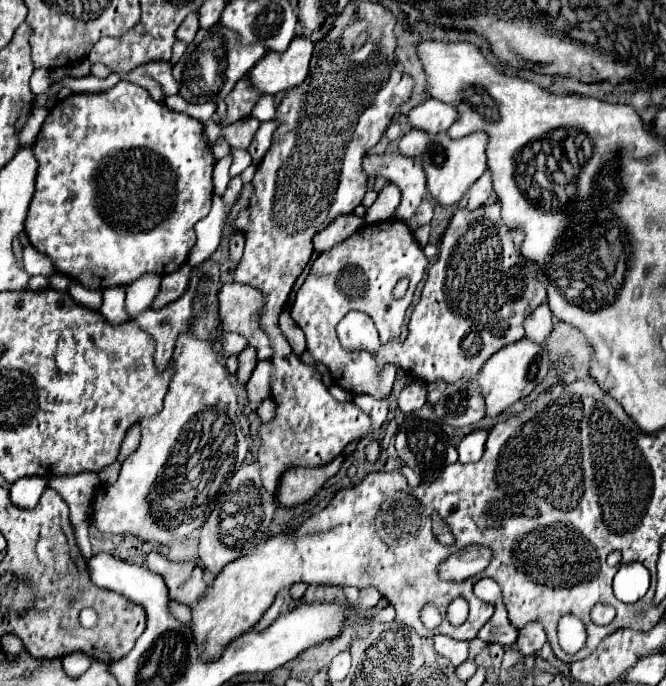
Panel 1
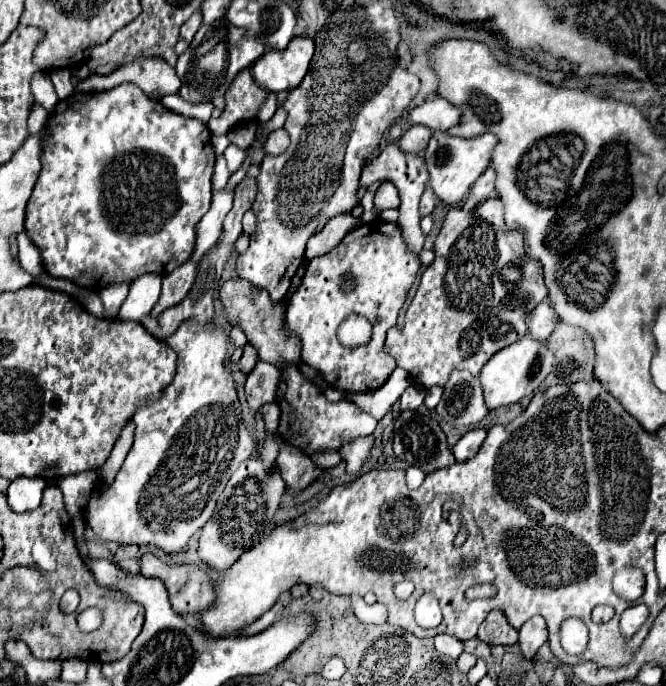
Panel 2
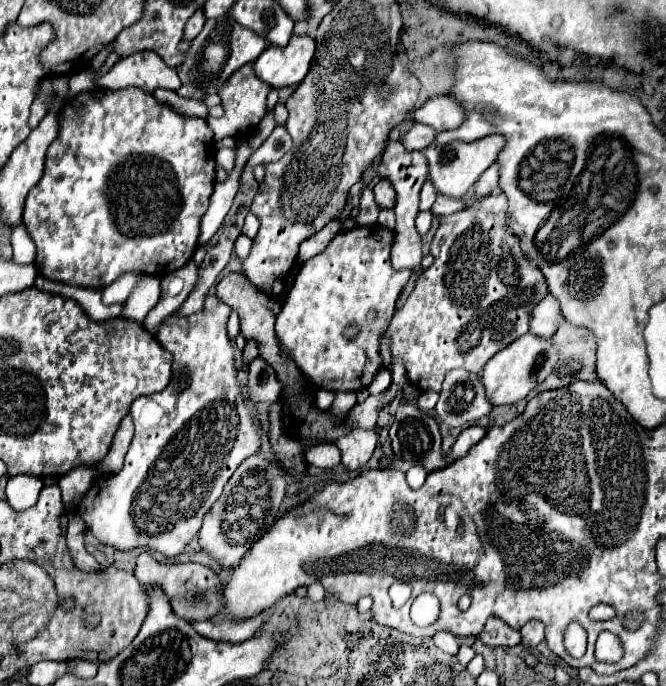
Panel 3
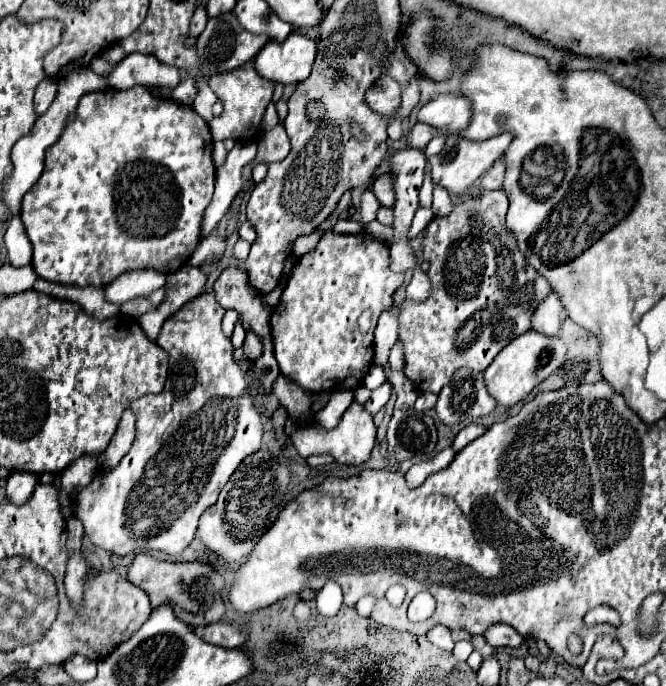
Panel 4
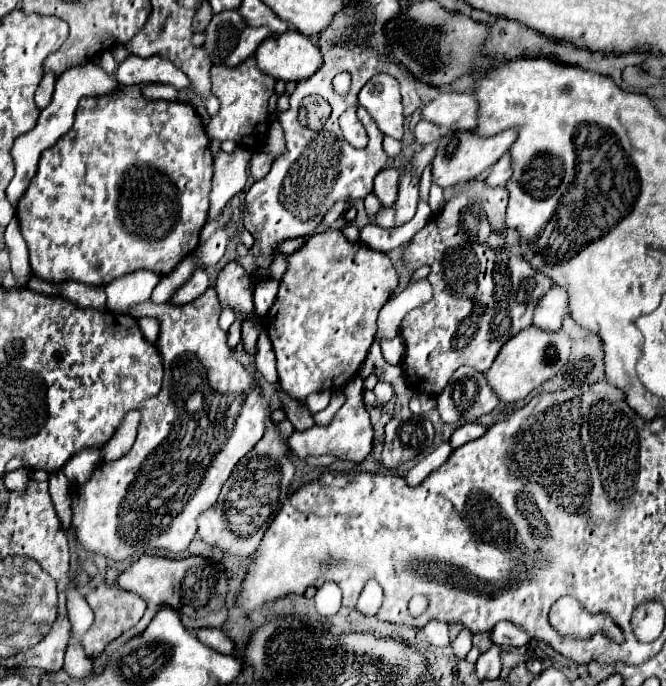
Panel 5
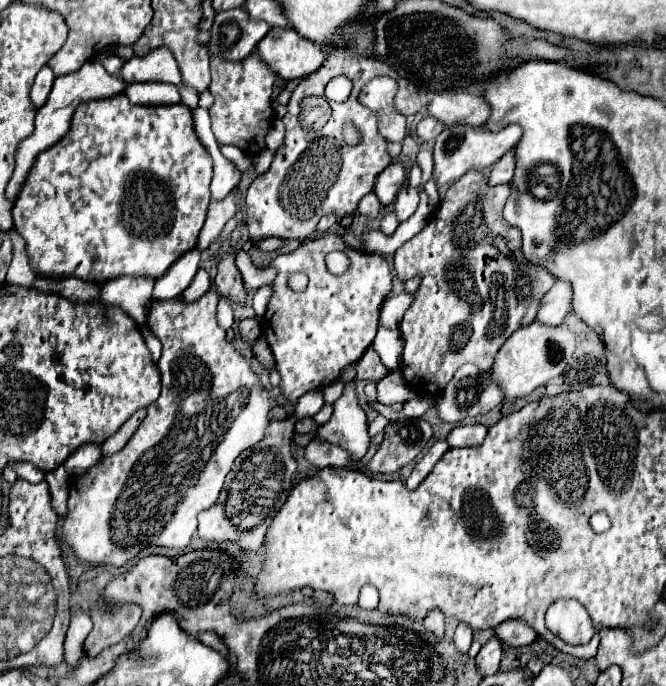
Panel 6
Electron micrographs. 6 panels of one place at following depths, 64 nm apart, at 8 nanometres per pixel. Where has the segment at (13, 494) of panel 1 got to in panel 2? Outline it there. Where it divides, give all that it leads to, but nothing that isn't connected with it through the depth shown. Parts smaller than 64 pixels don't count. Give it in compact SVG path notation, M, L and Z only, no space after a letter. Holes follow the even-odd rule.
M16 478L8 486L8 504L14 512L26 512L40 506L42 490L46 488L46 480L40 478Z

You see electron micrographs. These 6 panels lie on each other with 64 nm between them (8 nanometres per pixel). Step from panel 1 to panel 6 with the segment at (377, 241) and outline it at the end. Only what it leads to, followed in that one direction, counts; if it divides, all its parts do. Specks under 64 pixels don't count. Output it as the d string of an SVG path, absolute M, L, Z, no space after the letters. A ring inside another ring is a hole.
M324 234L316 240L308 240L296 252L270 260L268 268L276 270L276 278L272 282L272 298L262 318L262 336L282 376L282 394L290 402L296 402L308 390L338 380L338 374L366 352L376 336L380 304L392 288L392 274L382 256L356 252L348 248L338 234ZM332 250L350 254L352 264L342 276L334 276L326 270L324 256ZM292 272L308 276L304 292L292 292L286 286L286 276Z

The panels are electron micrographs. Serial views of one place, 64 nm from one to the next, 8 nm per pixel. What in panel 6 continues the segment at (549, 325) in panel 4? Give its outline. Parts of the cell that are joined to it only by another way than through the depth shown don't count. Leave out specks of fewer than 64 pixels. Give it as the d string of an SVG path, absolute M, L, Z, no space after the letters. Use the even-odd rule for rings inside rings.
M556 280L554 286L542 296L536 320L540 320L542 324L558 326L570 310L572 310L572 286L566 280Z

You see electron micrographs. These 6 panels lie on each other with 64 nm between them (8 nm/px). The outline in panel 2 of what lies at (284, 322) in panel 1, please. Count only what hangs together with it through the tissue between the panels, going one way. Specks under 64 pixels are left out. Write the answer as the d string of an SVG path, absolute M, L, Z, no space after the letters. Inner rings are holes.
M242 278L226 280L220 286L218 296L220 296L222 304L228 308L228 322L238 324L244 330L248 344L252 344L258 350L260 360L270 362L280 370L284 368L284 364L296 366L300 362L300 342L292 340L290 336L284 336L284 332L282 332L284 304L272 302L266 290L260 290L254 284L250 284L248 280L242 280Z

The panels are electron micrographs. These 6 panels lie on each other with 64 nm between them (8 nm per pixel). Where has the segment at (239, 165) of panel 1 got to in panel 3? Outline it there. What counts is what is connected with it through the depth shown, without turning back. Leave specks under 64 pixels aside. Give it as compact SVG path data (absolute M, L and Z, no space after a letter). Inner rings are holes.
M216 148L216 162L224 170L232 168L232 152L234 152L234 148Z

